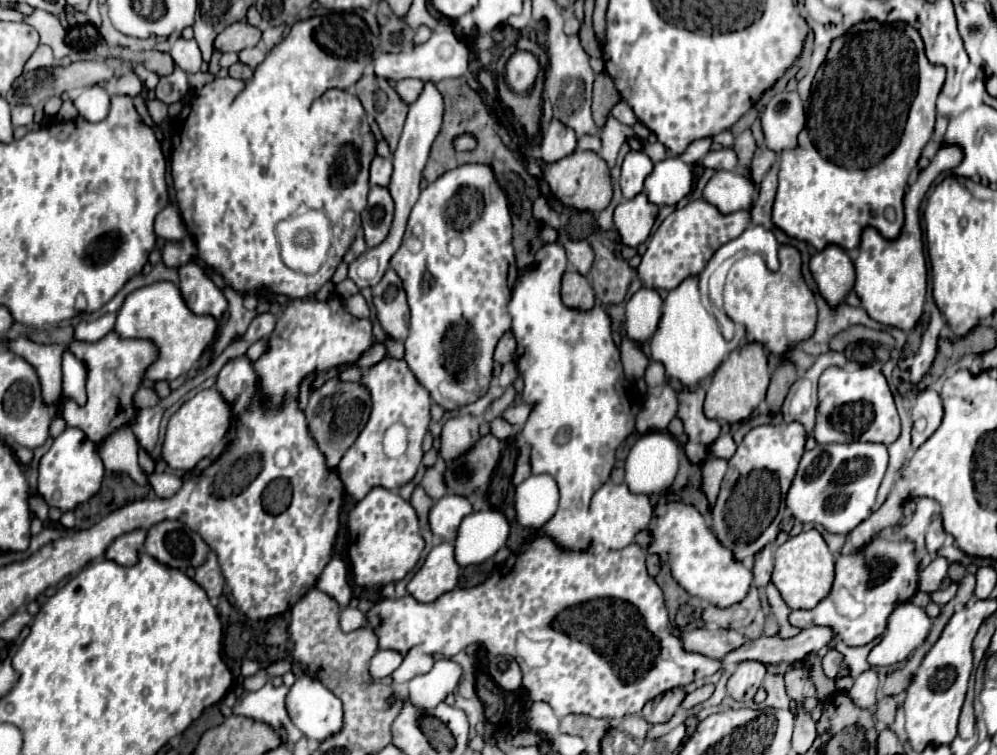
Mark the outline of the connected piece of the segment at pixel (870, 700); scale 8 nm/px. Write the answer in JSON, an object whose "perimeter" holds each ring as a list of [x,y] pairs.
{"perimeter":[[[873,669],[861,673],[853,687],[847,691],[847,695],[853,699],[855,705],[867,709],[867,707],[873,707],[875,701],[877,701],[877,691],[879,691],[879,679],[877,679],[877,673]]]}

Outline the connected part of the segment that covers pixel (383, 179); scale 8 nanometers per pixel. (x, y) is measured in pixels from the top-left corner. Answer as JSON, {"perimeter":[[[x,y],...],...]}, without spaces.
{"perimeter":[[[375,157],[371,163],[371,185],[387,187],[389,179],[391,179],[391,171],[393,171],[393,165],[389,159]]]}

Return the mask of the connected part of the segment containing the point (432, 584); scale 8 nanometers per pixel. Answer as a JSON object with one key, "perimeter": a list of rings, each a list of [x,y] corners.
{"perimeter":[[[443,541],[431,549],[421,569],[407,583],[407,593],[419,603],[431,603],[439,595],[451,591],[457,585],[459,565],[453,557],[451,543]]]}

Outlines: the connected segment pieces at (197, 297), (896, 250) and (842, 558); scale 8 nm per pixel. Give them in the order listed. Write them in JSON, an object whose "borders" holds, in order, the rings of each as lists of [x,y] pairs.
{"borders":[[[[189,261],[181,265],[177,271],[179,289],[189,309],[197,315],[211,315],[215,319],[221,319],[223,311],[227,309],[227,301],[219,287],[203,273],[203,269],[197,263]]],[[[941,145],[929,165],[919,171],[917,181],[907,187],[903,205],[905,205],[905,223],[895,239],[885,239],[877,229],[865,227],[859,243],[859,257],[855,259],[855,293],[861,299],[861,307],[867,315],[883,325],[899,327],[903,331],[911,331],[923,313],[923,301],[927,291],[927,267],[923,255],[921,241],[921,225],[919,225],[919,205],[933,183],[933,179],[945,171],[955,169],[963,159],[963,153],[957,145]]],[[[879,533],[863,549],[851,551],[849,555],[837,555],[835,563],[841,565],[835,567],[835,583],[829,595],[809,611],[793,611],[789,621],[801,629],[813,625],[831,627],[835,637],[849,647],[867,645],[885,631],[891,611],[897,605],[907,603],[919,589],[919,561],[915,557],[915,545],[913,541],[887,539]]]]}

